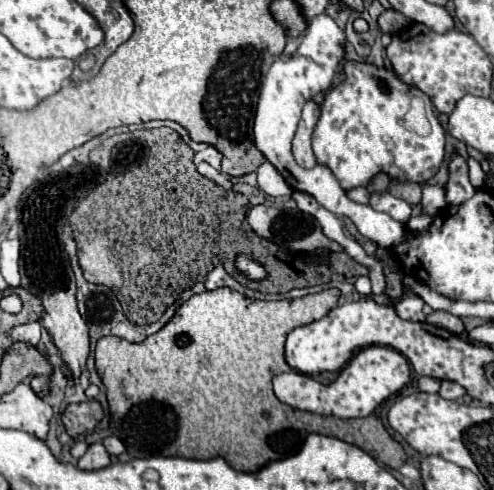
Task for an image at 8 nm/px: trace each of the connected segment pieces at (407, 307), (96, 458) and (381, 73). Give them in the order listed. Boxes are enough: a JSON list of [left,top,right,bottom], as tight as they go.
[[396,294,426,322],[78,442,110,470],[312,60,446,190]]

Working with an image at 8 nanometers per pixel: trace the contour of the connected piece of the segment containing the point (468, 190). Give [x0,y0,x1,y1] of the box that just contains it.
[446,150,476,204]

